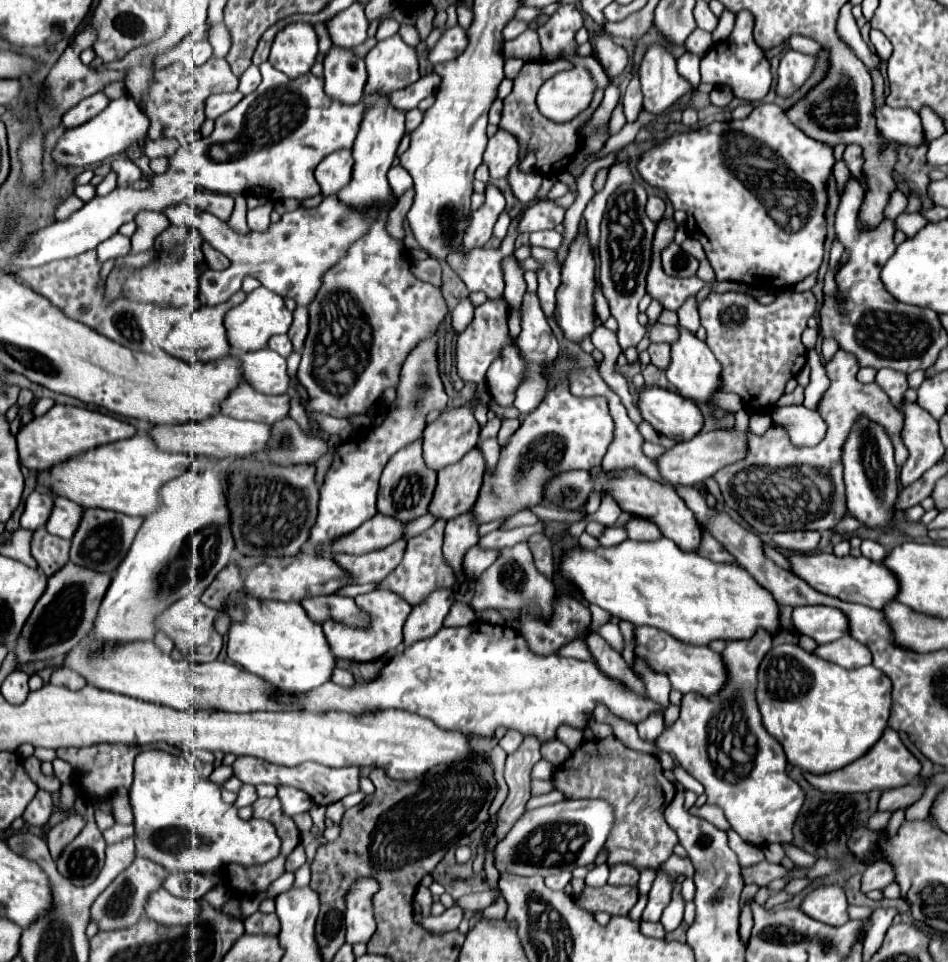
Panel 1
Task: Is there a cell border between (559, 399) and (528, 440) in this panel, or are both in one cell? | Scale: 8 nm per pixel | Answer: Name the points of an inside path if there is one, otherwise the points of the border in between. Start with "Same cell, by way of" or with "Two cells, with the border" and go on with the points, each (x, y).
Same cell, by way of (542, 419)

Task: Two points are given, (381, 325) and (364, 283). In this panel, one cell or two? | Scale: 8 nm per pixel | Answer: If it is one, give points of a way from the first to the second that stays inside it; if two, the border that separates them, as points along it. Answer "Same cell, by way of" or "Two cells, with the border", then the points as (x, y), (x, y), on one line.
Same cell, by way of (366, 305)

